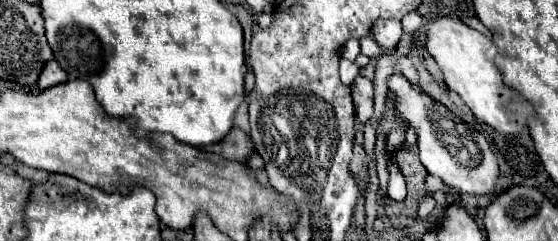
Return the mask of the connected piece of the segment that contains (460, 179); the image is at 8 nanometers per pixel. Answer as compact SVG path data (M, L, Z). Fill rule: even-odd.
M389 76L389 90L395 92L395 110L401 120L417 130L417 148L425 170L463 194L491 196L499 178L499 164L485 136L459 120L443 104L431 100L425 92L417 92L403 76Z

